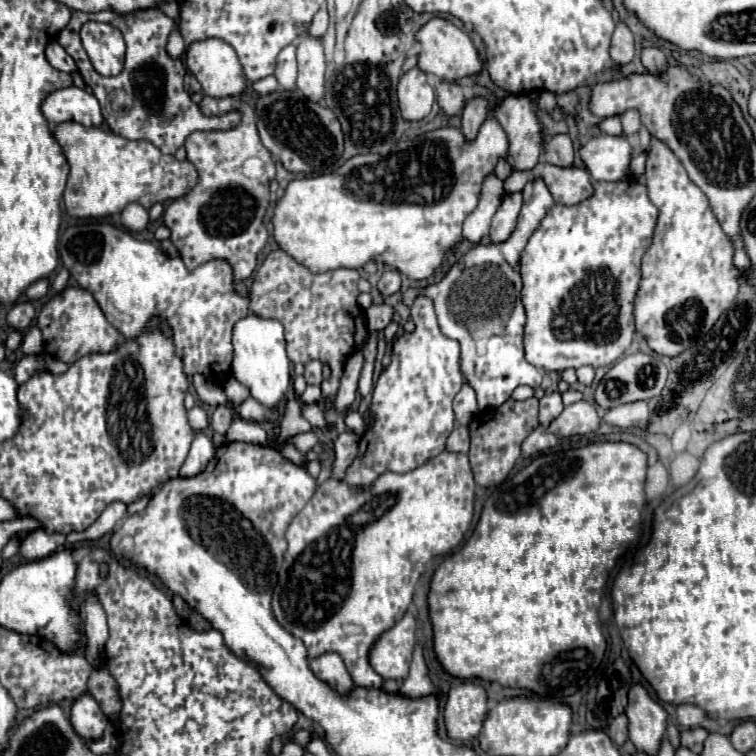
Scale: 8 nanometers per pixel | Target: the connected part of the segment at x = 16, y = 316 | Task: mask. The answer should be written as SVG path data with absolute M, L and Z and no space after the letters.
M18 301L8 311L8 323L18 331L24 331L32 319L34 319L34 307L28 301Z

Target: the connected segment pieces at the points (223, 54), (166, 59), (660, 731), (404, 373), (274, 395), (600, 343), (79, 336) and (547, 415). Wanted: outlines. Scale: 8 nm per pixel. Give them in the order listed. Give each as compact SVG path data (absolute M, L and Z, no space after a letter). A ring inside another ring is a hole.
M208 39L208 41L198 41L196 45L190 45L186 51L186 67L196 75L204 95L208 97L216 97L216 99L240 97L248 89L248 81L244 77L236 51L220 39Z
M146 9L146 11L136 11L128 15L120 15L114 11L100 11L100 13L80 13L72 11L72 19L66 25L64 31L60 31L58 43L66 49L66 53L76 61L80 75L84 77L86 85L92 89L94 97L102 105L104 121L108 127L126 137L126 139L146 139L152 145L156 145L162 153L174 155L178 147L184 145L186 137L194 131L220 131L220 129L232 129L240 123L240 113L238 111L228 111L226 115L220 117L206 117L202 115L200 107L192 103L190 95L184 91L182 79L186 73L186 67L182 59L172 59L166 53L166 43L168 35L174 31L176 21L166 17L160 9ZM86 21L106 21L112 27L122 31L122 37L126 41L126 61L124 69L116 77L102 77L94 71L90 65L90 59L80 43L80 27ZM114 91L124 91L128 95L128 107L126 105L114 105L112 93Z
M634 685L628 693L628 729L636 751L656 755L666 735L668 713L646 693L642 685Z
M418 297L412 305L416 329L404 333L392 343L392 361L382 369L374 393L374 423L360 439L358 457L348 467L344 481L368 487L384 471L408 473L444 451L444 443L454 429L452 401L466 383L460 371L460 343L440 333L432 301Z
M248 315L234 325L232 345L234 345L232 375L250 389L250 395L264 407L276 407L282 401L286 401L288 391L292 387L292 375L290 375L290 359L286 355L284 327L272 319Z
M628 177L618 183L594 183L594 195L572 207L554 205L528 239L520 257L522 303L526 309L524 353L526 361L546 371L568 367L604 367L624 355L634 337L634 297L640 281L640 259L652 243L658 209L648 201L644 183Z
M66 287L62 293L52 297L38 315L38 327L44 335L44 353L68 365L88 353L110 353L122 341L120 333L106 321L94 297L82 287Z
M554 391L554 393L546 393L542 399L540 399L540 425L548 427L552 419L556 419L560 413L562 413L564 405L562 405L562 397L560 397L560 391Z

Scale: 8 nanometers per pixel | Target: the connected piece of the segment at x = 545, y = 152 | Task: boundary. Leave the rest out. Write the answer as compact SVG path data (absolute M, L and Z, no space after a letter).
M554 135L548 141L542 141L542 157L560 167L570 167L574 161L574 149L568 135Z

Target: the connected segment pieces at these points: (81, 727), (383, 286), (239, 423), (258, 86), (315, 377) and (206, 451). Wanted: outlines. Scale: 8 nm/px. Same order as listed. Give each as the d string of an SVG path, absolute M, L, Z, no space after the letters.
M84 693L84 697L74 701L70 721L74 729L80 733L80 737L86 741L100 739L108 725L108 719L100 713L100 705L96 705L96 701L88 697L88 693Z
M388 269L382 273L380 281L378 281L378 289L384 295L392 295L396 291L400 291L400 273L396 269Z
M234 419L228 433L228 441L242 441L242 443L268 443L268 433L254 421L244 421L244 419Z
M270 75L270 77L266 77L254 83L253 89L260 95L266 95L278 89L278 81L276 81L276 77L274 77L274 75Z
M310 361L306 365L304 379L306 379L306 383L320 383L322 381L322 365L320 365L320 361Z
M198 433L192 441L190 453L184 461L184 465L180 467L180 475L182 477L194 477L196 473L200 473L204 469L204 465L208 465L208 461L214 457L214 445L212 439L206 437L204 433Z

